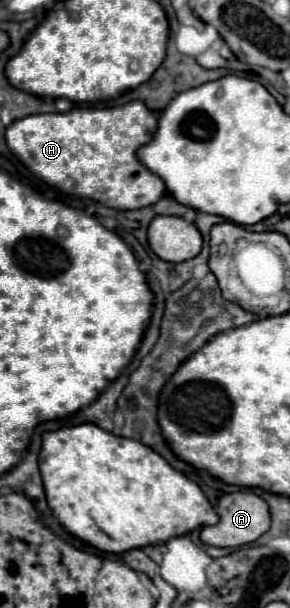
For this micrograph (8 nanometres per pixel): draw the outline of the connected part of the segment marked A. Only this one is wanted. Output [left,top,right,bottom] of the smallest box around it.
[200,492,270,546]

